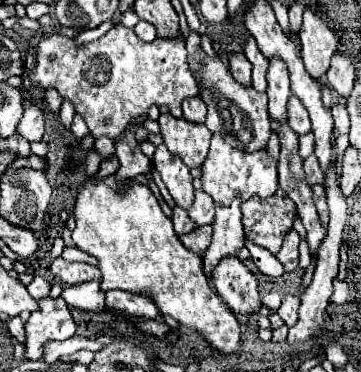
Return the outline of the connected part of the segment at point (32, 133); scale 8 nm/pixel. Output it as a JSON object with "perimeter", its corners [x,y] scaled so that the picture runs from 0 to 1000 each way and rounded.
{"perimeter":[[[69,282],[64,315],[47,336],[47,358],[58,368],[69,368],[80,384],[114,379],[119,358],[125,358],[125,320],[119,320],[119,298],[97,282]]]}

